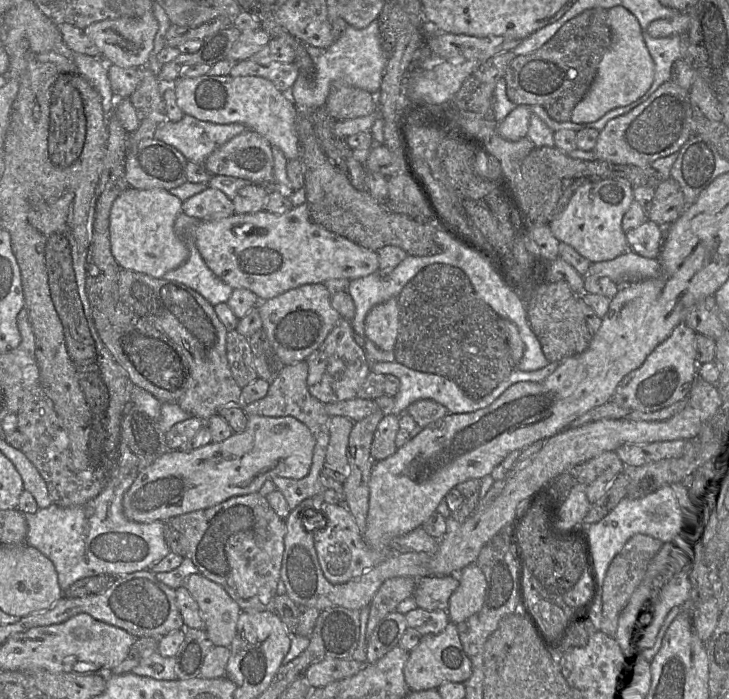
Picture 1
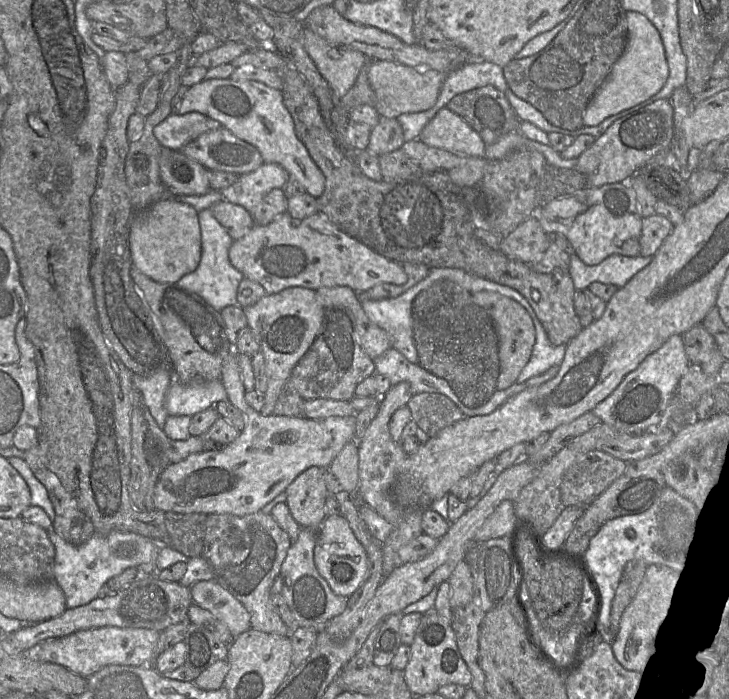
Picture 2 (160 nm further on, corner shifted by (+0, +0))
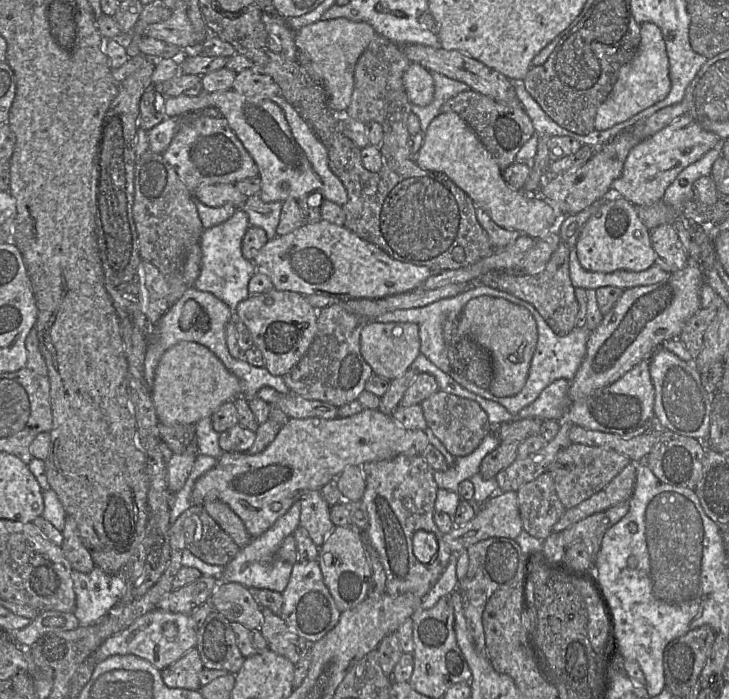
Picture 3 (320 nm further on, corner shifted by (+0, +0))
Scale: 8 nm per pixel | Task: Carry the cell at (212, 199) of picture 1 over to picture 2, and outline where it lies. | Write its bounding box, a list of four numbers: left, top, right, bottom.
[210,200,256,241]

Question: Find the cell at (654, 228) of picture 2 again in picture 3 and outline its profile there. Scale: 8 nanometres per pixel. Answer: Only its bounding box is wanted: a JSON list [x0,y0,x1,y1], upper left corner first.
[650,224,689,273]

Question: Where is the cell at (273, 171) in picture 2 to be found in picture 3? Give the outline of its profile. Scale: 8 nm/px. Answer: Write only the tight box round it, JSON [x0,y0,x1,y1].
[241,194,281,240]

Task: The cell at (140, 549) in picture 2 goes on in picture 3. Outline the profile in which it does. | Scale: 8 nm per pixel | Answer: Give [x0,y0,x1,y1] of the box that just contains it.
[71,567,126,626]

